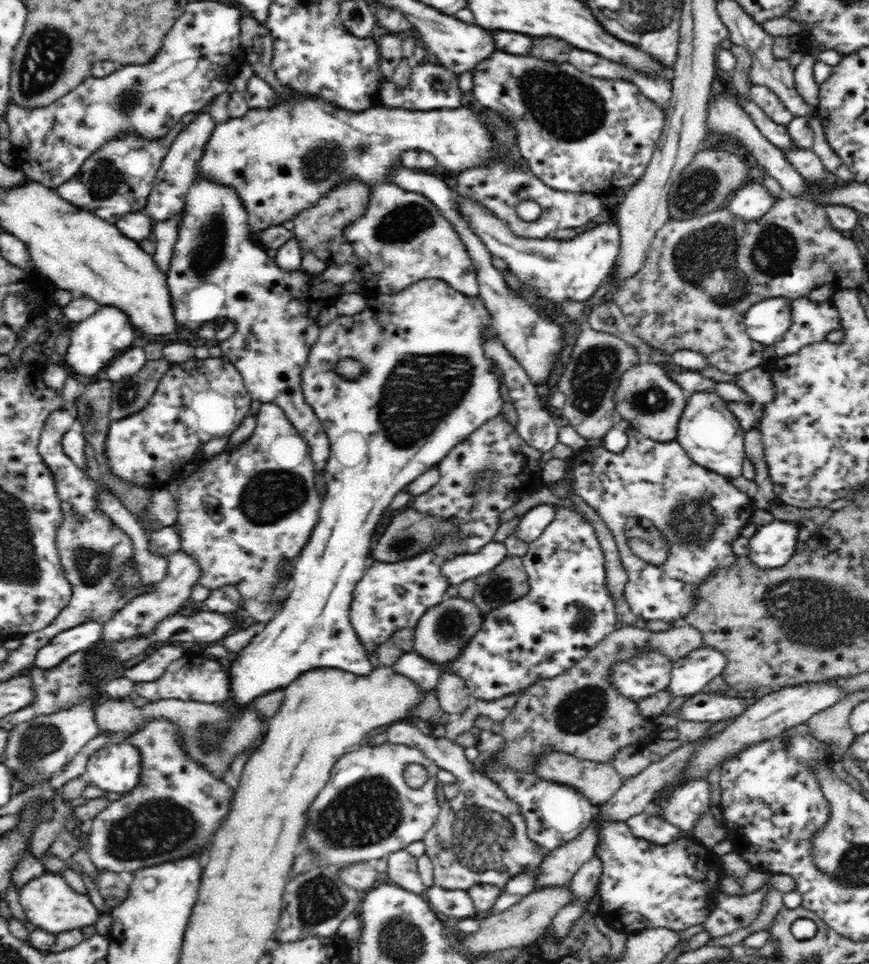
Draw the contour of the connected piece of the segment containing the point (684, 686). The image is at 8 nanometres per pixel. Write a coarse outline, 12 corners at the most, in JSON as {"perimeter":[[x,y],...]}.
{"perimeter":[[704,646],[673,662],[667,691],[694,696],[725,667]]}

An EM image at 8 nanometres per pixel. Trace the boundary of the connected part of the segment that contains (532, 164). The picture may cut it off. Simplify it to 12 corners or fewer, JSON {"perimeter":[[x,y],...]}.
{"perimeter":[[494,50],[474,98],[530,170],[609,194],[644,174],[665,111],[623,79]]}

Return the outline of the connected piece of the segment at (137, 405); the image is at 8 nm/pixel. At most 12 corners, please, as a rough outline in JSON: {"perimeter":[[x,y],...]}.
{"perimeter":[[166,359],[149,360],[113,382],[111,421],[126,419],[150,401]]}

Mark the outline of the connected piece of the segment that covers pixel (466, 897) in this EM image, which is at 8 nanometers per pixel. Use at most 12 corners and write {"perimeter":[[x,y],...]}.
{"perimeter":[[438,885],[422,892],[432,910],[453,921],[478,912],[467,890]]}

